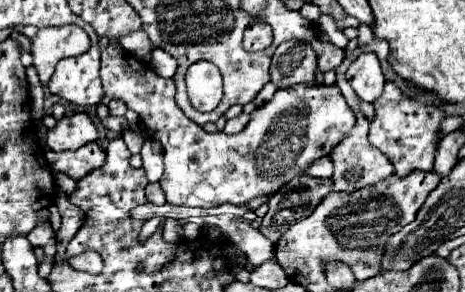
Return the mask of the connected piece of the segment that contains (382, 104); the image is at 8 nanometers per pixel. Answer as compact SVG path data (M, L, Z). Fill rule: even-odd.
M386 82L382 96L374 102L376 118L370 122L370 144L378 148L396 168L396 176L404 178L412 170L428 172L434 164L436 144L438 144L438 126L444 118L444 112L434 106L426 106L414 98L402 96L396 84Z

